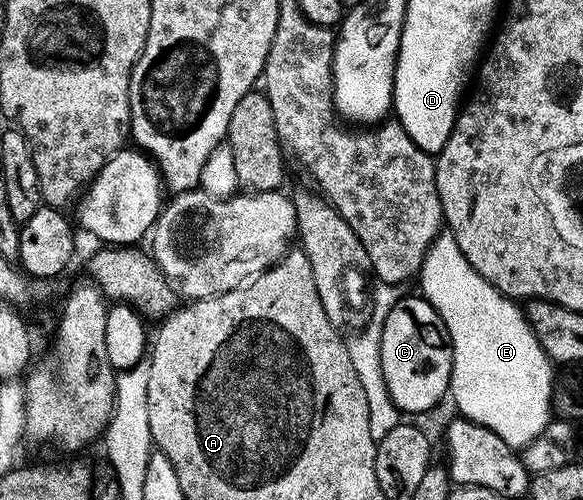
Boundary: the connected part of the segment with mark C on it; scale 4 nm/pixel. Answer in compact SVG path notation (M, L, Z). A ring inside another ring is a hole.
M400 297L387 314L380 336L380 364L388 392L400 411L419 414L445 398L451 384L451 347L441 316L426 298Z

